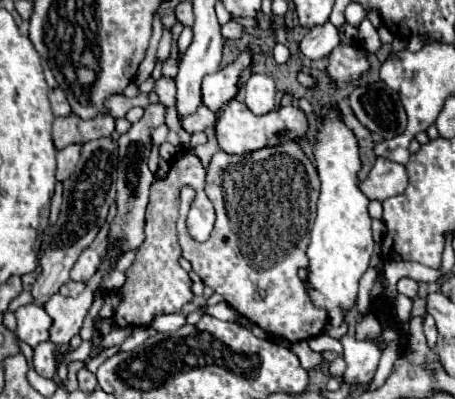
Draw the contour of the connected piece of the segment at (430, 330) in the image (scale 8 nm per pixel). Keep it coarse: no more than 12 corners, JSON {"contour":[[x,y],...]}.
{"contour":[[425,315],[425,337],[433,349],[437,327],[431,315]]}

